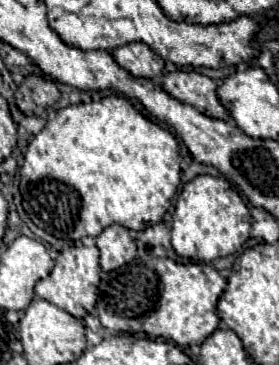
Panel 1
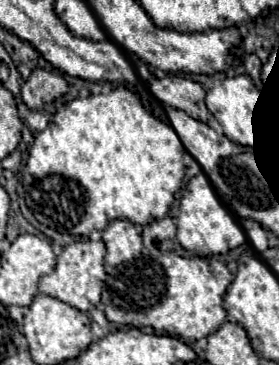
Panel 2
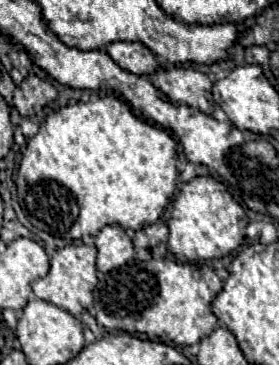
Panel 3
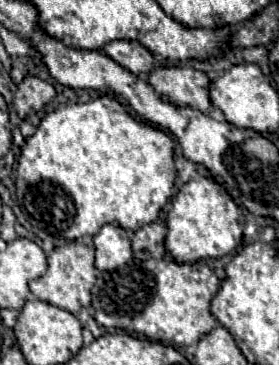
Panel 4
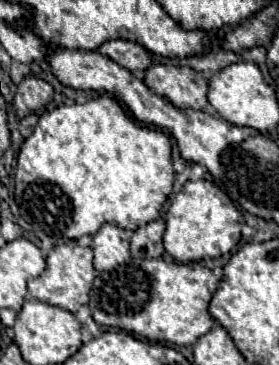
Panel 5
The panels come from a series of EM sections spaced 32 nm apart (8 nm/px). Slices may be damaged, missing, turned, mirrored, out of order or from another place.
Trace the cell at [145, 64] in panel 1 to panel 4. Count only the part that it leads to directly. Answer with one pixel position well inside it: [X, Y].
[129, 55]

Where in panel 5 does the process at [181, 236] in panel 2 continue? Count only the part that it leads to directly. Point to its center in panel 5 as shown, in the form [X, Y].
[203, 224]

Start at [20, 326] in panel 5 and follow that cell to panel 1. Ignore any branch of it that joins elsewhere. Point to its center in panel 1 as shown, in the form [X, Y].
[51, 338]

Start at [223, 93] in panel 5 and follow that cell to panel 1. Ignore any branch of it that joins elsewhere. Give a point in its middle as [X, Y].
[257, 107]

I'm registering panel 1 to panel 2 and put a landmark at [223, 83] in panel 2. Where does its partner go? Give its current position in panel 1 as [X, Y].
[234, 74]

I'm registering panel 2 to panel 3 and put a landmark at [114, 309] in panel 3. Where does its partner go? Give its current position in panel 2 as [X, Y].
[121, 303]

